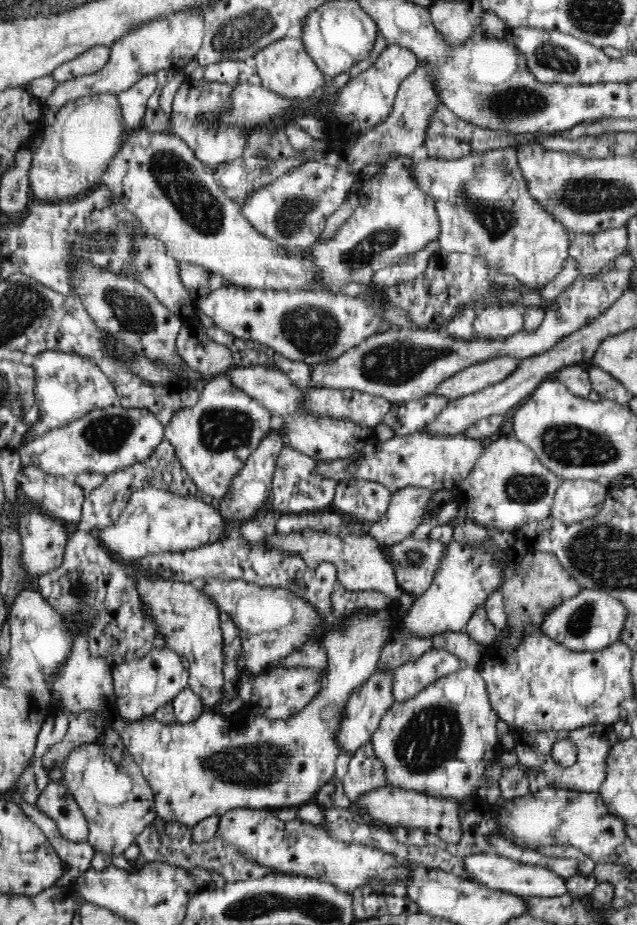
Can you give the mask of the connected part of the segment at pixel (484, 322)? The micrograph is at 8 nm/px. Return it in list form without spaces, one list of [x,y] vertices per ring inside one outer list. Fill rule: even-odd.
[[[486,307],[477,311],[472,322],[479,338],[504,340],[525,330],[525,316],[516,307]]]

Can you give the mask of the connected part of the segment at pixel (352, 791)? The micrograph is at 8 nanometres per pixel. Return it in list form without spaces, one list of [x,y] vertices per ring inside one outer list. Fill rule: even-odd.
[[[372,741],[365,742],[353,754],[343,777],[343,788],[351,802],[356,802],[370,790],[388,785],[384,761],[376,757]]]

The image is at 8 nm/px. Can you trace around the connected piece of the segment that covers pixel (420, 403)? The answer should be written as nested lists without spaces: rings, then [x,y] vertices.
[[[428,395],[412,401],[392,403],[383,423],[392,427],[395,437],[423,433],[424,428],[448,406],[448,402],[446,397]]]

